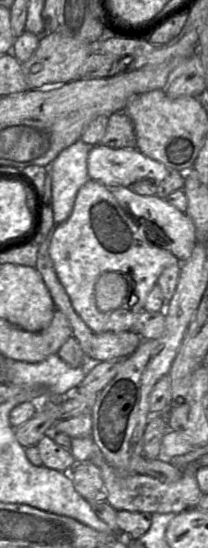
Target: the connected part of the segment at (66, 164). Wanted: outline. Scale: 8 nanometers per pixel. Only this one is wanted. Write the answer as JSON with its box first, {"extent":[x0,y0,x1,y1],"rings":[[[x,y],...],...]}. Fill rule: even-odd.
{"extent":[49,139,91,226],"rings":[[[79,139],[62,150],[49,166],[55,226],[70,217],[79,189],[90,179],[87,158],[91,147]]]}

